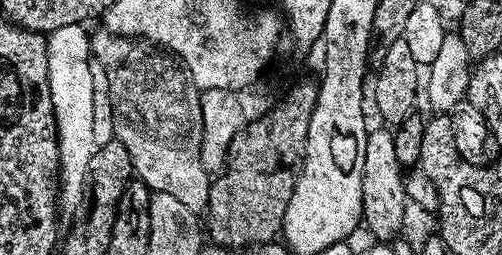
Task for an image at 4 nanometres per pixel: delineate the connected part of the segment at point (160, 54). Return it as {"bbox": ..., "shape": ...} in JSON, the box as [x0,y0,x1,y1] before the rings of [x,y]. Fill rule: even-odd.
{"bbox":[92,29,210,213],"shape":[[[104,29],[92,31],[92,53],[97,64],[104,66],[103,78],[108,81],[108,92],[112,102],[115,139],[126,145],[130,153],[135,178],[147,185],[149,192],[171,193],[186,209],[197,213],[207,212],[210,174],[200,159],[200,147],[203,145],[203,117],[200,104],[201,90],[185,70],[185,65],[164,49],[157,49],[139,38],[124,38],[111,35]]]}

